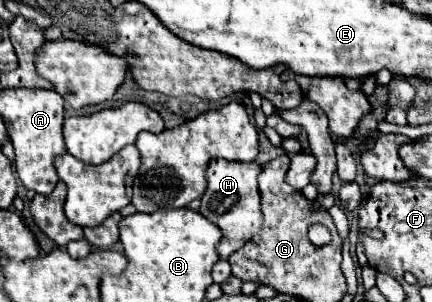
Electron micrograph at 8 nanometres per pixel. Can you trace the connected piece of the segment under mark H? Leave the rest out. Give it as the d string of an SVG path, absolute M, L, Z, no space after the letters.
M213 159L209 163L207 191L201 197L199 213L205 215L209 221L213 221L223 233L223 239L217 245L221 257L229 257L231 253L235 253L265 225L265 219L261 215L261 191L257 191L259 175L261 175L261 165L257 165L255 161L239 163L227 159Z

